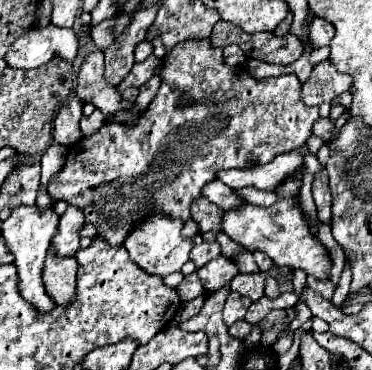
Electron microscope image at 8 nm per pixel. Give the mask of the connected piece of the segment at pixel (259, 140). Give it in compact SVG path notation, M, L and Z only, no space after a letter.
M184 40L184 44L176 44L168 50L160 72L160 90L140 114L138 122L106 122L96 134L84 136L78 146L74 144L68 150L60 174L48 184L52 200L64 200L80 208L84 216L88 216L88 222L98 230L98 238L108 240L110 246L124 244L134 226L156 212L182 220L184 238L196 236L200 226L190 216L190 204L202 196L202 188L208 182L218 180L220 170L244 170L300 148L312 136L312 124L318 120L318 108L306 106L300 100L300 82L296 74L258 80L246 70L228 68L222 60L222 50L212 46L210 40Z

